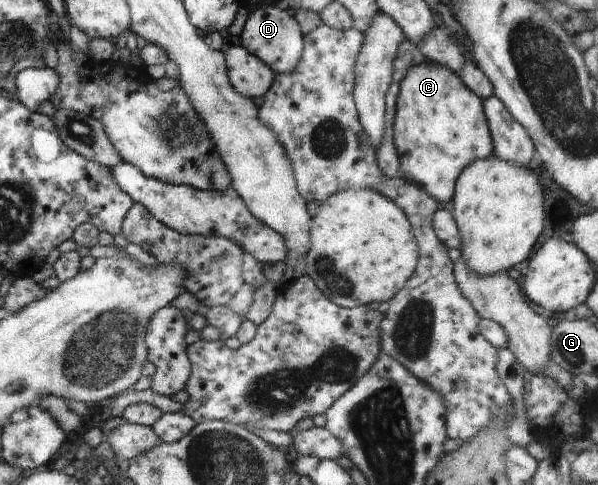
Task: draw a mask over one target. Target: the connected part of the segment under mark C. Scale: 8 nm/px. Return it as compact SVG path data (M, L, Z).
M432 62L412 65L400 81L394 115L394 144L400 155L400 169L408 182L423 188L439 205L452 201L457 178L464 167L493 154L494 145L482 100L465 86L458 74Z

